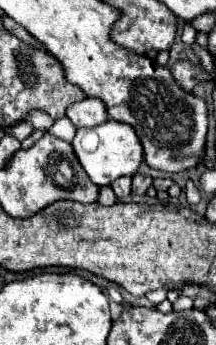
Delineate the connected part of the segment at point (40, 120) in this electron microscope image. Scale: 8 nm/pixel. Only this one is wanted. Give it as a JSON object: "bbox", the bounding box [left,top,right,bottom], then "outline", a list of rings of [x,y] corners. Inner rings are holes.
{"bbox":[23,111,53,131],"outline":[[[29,111],[23,121],[35,129],[45,129],[45,131],[53,125],[53,119],[45,111]]]}

